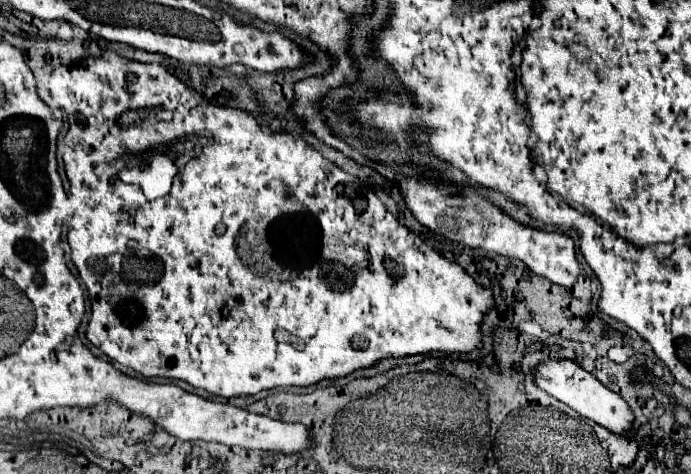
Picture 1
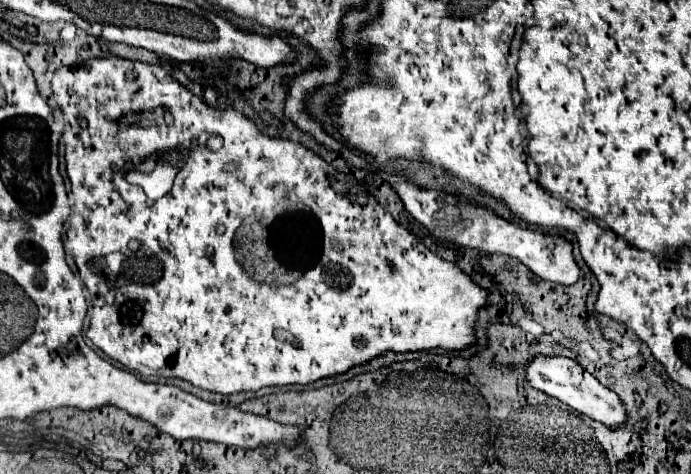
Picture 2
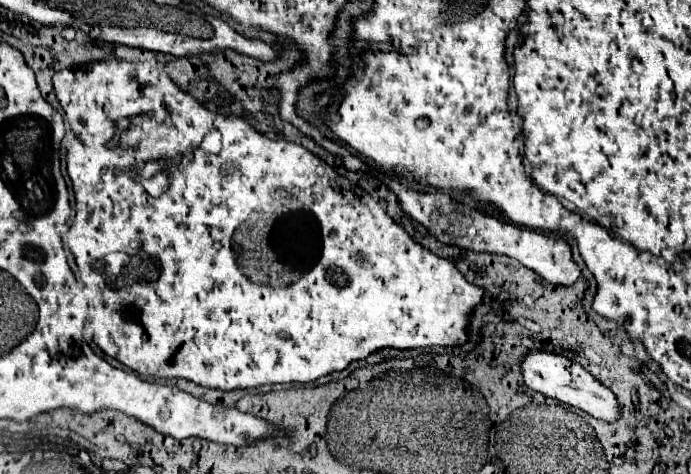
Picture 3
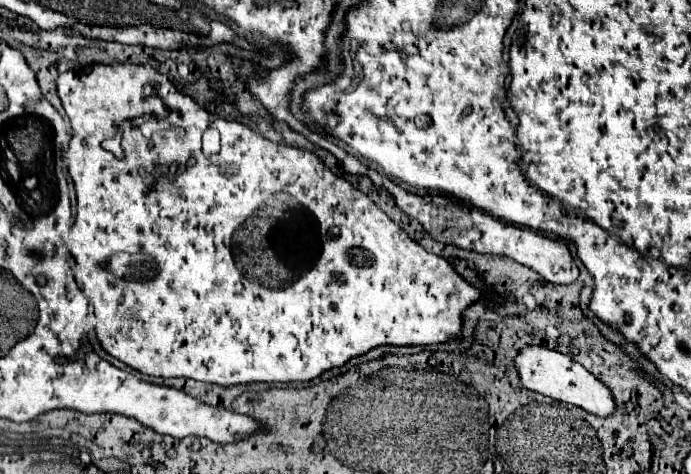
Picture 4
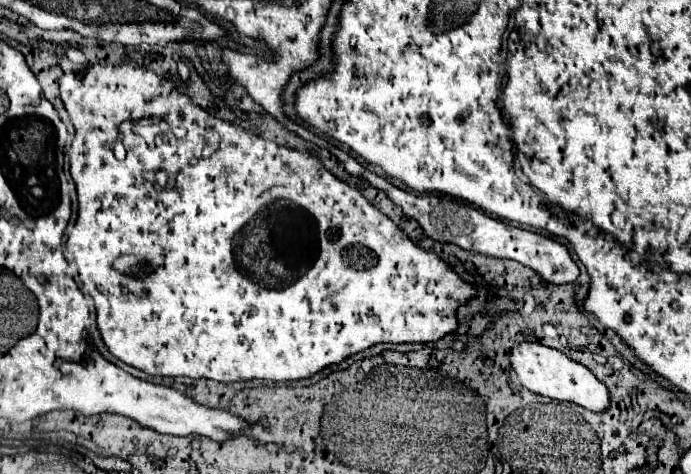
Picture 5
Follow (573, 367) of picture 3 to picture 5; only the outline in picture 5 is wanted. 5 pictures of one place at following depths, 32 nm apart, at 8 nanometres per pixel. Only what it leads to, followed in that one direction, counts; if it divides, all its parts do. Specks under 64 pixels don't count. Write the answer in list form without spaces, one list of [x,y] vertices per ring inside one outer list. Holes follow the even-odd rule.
[[[522,342],[516,348],[512,348],[510,364],[520,378],[520,384],[534,394],[548,396],[554,400],[574,402],[592,412],[602,412],[610,404],[606,386],[586,366],[582,366],[580,362],[574,362],[572,358],[568,358],[566,354],[562,354],[554,348],[548,348],[538,342]]]

